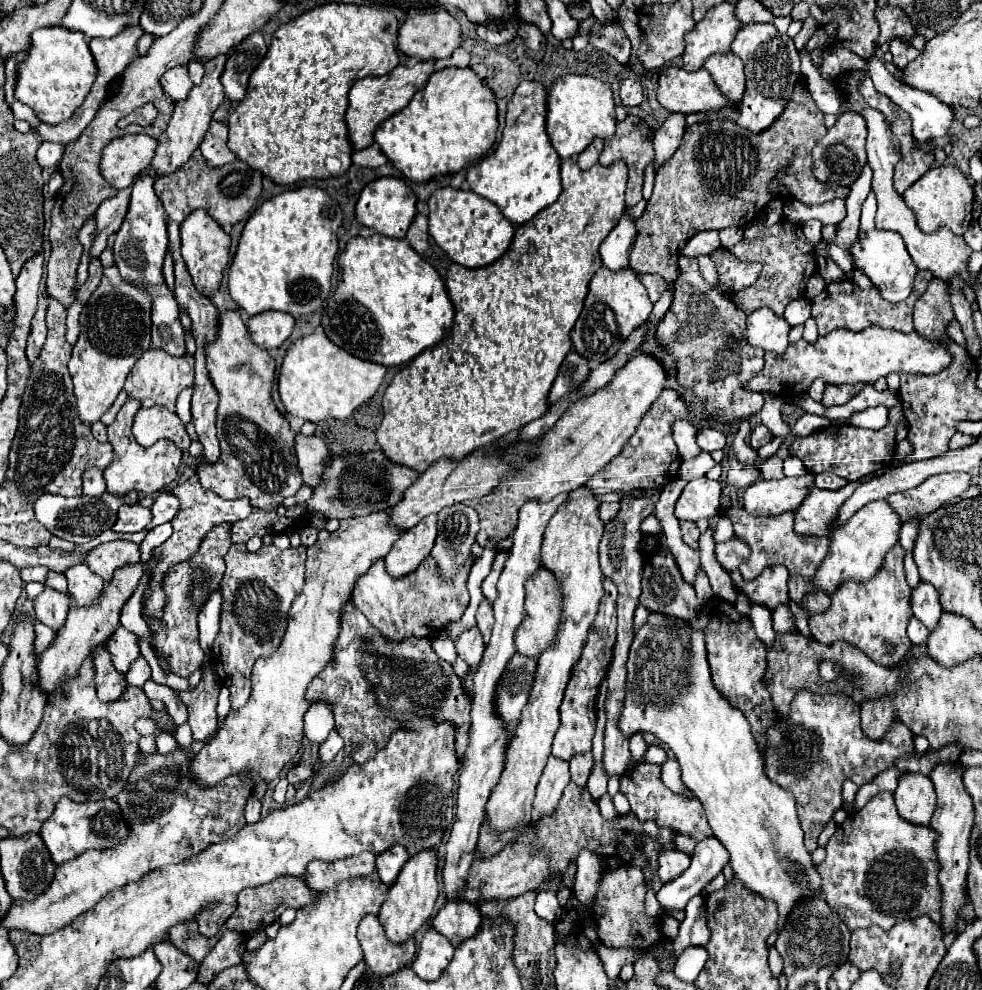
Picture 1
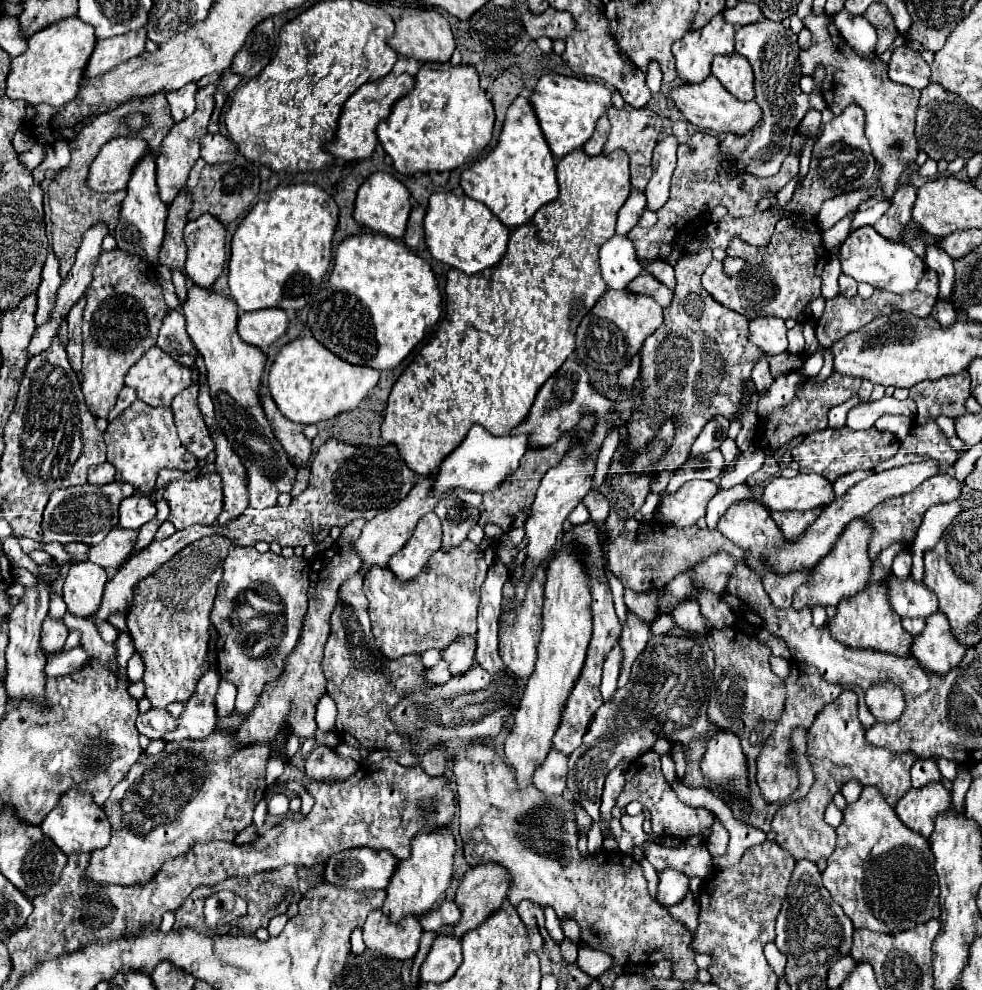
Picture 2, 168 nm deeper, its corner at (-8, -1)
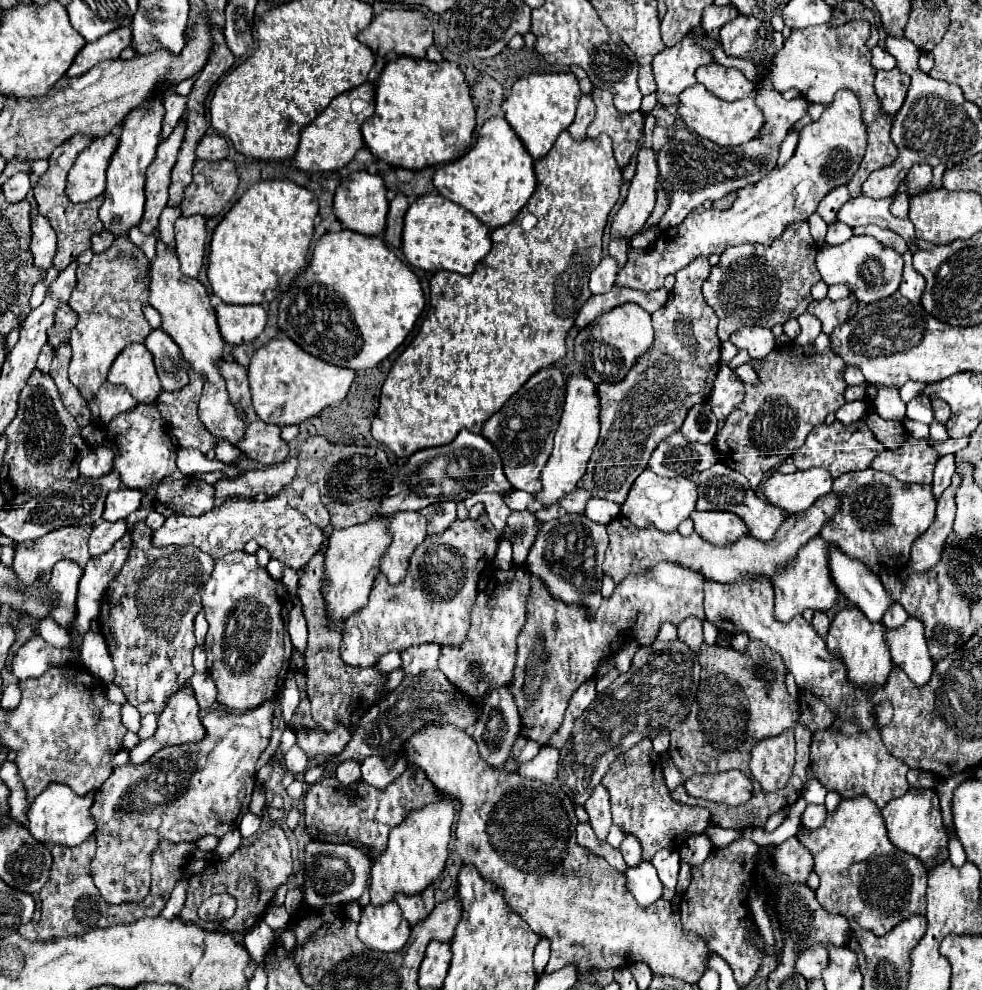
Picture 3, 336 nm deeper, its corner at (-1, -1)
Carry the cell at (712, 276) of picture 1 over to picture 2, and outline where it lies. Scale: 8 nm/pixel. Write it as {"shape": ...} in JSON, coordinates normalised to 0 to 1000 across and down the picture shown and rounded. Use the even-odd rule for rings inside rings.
{"shape":[[[795,221],[781,249],[767,249],[748,239],[740,249],[740,258],[757,262],[763,270],[751,276],[751,280],[742,280],[734,264],[726,262],[722,266],[716,276],[716,290],[730,306],[755,316],[763,324],[769,320],[808,320],[812,324],[824,320],[826,304],[836,298],[836,274],[844,264],[844,254],[836,247],[836,231],[832,225]]]}

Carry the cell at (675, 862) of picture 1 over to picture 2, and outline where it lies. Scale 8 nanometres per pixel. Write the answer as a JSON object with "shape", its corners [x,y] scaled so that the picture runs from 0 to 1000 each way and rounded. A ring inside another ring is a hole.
{"shape":[[[634,823],[632,831],[647,845],[647,856],[651,856],[657,862],[657,868],[669,880],[683,876],[683,878],[689,878],[703,887],[718,887],[725,881],[726,866],[722,864],[718,854],[706,856],[702,852],[696,852],[691,856],[673,856],[669,852],[661,852],[659,843],[653,837],[655,827],[657,827],[655,823],[649,823],[649,825]]]}

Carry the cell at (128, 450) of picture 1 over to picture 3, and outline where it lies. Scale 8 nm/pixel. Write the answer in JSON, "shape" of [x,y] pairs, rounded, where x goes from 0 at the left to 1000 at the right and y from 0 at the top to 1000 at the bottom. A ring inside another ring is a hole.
{"shape":[[[157,407],[138,409],[136,413],[118,419],[112,429],[106,431],[104,452],[110,452],[116,458],[116,476],[122,478],[122,484],[130,494],[147,496],[177,480],[181,474],[179,452],[175,449],[175,441]]]}

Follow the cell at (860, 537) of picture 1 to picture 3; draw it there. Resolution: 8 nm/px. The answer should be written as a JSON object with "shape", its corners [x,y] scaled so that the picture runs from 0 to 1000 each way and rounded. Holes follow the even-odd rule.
{"shape":[[[835,540],[827,542],[815,557],[811,567],[807,567],[802,571],[800,577],[790,579],[786,589],[788,589],[788,597],[790,597],[790,613],[788,619],[792,621],[794,627],[804,627],[809,621],[819,619],[821,615],[827,617],[845,617],[851,607],[853,607],[853,593],[847,585],[847,577],[845,577],[845,557],[851,555],[849,548],[837,544]]]}

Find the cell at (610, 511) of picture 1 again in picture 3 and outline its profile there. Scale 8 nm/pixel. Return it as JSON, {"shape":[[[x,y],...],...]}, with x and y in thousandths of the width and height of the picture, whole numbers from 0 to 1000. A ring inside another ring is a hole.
{"shape":[[[585,494],[585,498],[578,498],[576,502],[572,502],[572,508],[570,512],[576,516],[576,518],[585,518],[585,520],[591,520],[597,516],[597,508],[601,506],[601,498],[597,498],[595,494]]]}

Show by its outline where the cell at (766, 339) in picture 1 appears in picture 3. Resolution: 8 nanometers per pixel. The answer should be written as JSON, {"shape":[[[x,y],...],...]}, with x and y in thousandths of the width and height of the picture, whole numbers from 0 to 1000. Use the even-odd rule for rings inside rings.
{"shape":[[[760,330],[752,332],[752,336],[743,338],[743,344],[752,353],[760,353],[764,363],[778,363],[782,357],[788,355],[788,336],[782,330]]]}

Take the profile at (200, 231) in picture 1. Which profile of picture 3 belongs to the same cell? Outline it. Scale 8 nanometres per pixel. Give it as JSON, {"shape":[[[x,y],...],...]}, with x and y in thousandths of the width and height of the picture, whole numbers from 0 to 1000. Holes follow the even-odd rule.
{"shape":[[[204,217],[181,219],[177,225],[177,235],[183,274],[191,280],[202,280],[210,260],[210,221]]]}

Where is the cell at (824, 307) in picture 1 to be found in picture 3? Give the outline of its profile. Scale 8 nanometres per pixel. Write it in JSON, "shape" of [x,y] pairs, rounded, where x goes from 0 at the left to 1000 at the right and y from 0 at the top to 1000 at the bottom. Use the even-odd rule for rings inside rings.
{"shape":[[[843,300],[837,304],[829,304],[823,310],[823,316],[827,316],[829,320],[833,320],[837,324],[837,334],[841,338],[845,338],[849,334],[849,330],[857,328],[864,324],[866,320],[866,312],[868,312],[868,304],[866,302],[857,302],[857,304],[845,304]]]}

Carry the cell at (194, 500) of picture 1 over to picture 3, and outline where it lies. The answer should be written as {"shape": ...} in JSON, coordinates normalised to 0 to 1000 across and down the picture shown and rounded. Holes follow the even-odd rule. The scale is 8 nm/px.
{"shape":[[[187,482],[187,484],[171,484],[165,486],[159,494],[159,502],[157,502],[157,512],[161,518],[165,518],[167,522],[173,520],[196,520],[202,522],[206,518],[212,518],[218,512],[218,492],[206,484],[198,484],[198,482]]]}

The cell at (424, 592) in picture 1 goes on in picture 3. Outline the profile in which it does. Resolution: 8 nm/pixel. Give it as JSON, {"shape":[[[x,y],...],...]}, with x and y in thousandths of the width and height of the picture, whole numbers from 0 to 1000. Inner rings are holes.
{"shape":[[[495,518],[485,526],[462,526],[462,530],[446,542],[436,540],[422,557],[434,559],[434,573],[430,567],[432,563],[422,561],[413,585],[405,591],[397,591],[395,585],[385,579],[377,607],[352,625],[348,666],[360,674],[381,674],[385,666],[397,658],[413,658],[430,649],[470,652],[479,635],[479,621],[487,601],[489,569],[497,571],[497,563],[505,561],[507,546],[509,540]]]}

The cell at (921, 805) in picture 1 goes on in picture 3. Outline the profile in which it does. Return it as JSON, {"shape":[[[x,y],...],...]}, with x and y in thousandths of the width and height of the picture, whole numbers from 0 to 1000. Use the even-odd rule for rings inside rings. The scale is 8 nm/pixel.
{"shape":[[[927,797],[921,805],[906,809],[898,817],[898,825],[902,829],[906,849],[910,849],[914,858],[921,858],[923,862],[929,862],[935,868],[939,868],[943,878],[947,878],[951,870],[961,870],[965,866],[965,860],[963,860],[965,843],[961,841],[963,837],[959,833],[957,809],[951,797]]]}

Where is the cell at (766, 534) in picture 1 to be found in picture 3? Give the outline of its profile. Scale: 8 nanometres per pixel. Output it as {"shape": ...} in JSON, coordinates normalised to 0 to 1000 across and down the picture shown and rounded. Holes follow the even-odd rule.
{"shape":[[[707,516],[703,522],[707,524],[707,536],[715,540],[715,544],[733,553],[743,551],[754,542],[762,540],[762,532],[756,522],[741,516]]]}

